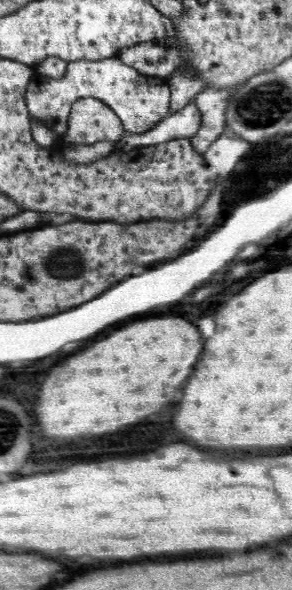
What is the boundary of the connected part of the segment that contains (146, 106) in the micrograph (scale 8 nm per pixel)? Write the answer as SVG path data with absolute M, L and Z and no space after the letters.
M118 57L103 58L99 61L84 58L68 62L61 79L35 72L27 86L27 109L30 109L32 119L63 135L68 126L71 105L81 97L95 97L108 105L120 117L124 130L129 134L143 133L170 114L168 78L139 73L134 67L125 65Z

